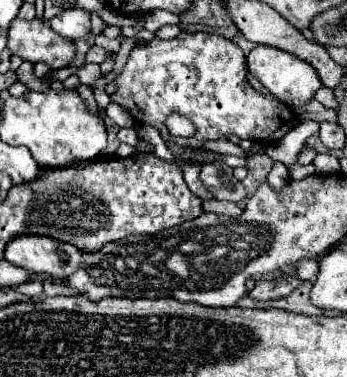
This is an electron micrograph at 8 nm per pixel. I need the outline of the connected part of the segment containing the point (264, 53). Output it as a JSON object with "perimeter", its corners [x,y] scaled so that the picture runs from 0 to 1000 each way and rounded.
{"perimeter":[[[744,119],[720,135],[720,146],[709,151],[709,172],[715,188],[813,273],[824,273],[830,284],[853,284],[853,279],[876,279],[888,263],[899,263],[899,252],[911,247],[911,236],[928,231],[922,204],[911,194],[911,183],[899,183],[882,162],[795,130],[795,125],[767,125],[767,119]]]}

